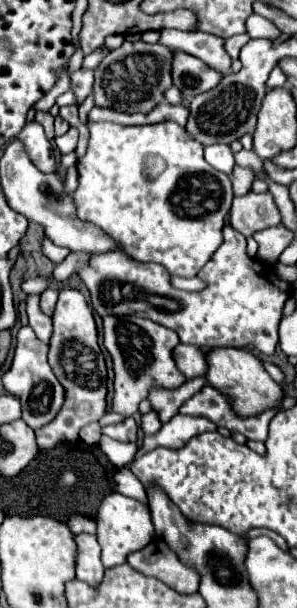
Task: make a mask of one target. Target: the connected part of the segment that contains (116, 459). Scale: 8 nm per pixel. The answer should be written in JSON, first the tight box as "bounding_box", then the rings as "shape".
{"bounding_box":[98,436,138,468],"shape":[[[102,436],[102,440],[98,444],[100,444],[100,450],[108,456],[108,460],[116,468],[124,468],[138,450],[138,446],[132,442],[116,442],[116,440],[108,440],[108,436]]]}

